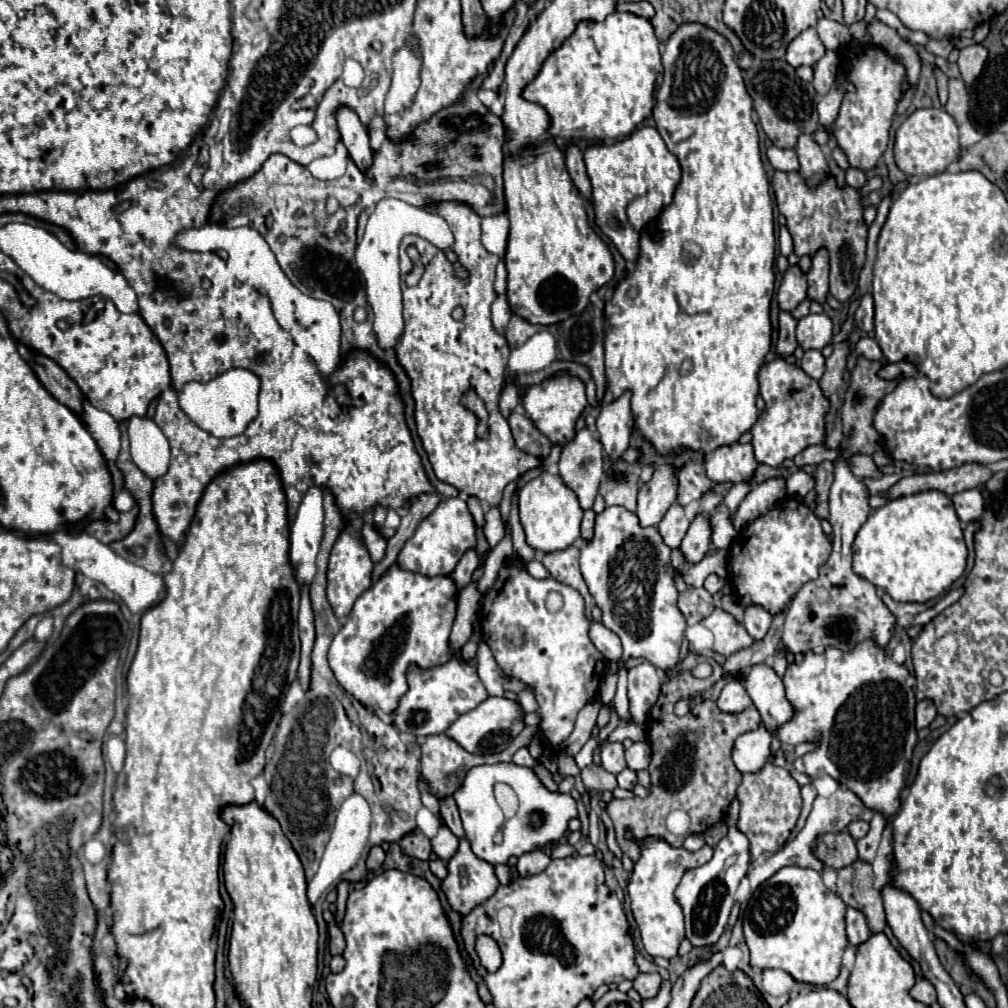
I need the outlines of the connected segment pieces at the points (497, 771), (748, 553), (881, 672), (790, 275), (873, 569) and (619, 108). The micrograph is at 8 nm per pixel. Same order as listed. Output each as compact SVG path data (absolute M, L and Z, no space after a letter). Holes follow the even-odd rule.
M514 762L482 764L476 768L470 768L464 776L464 782L454 792L454 800L460 810L460 820L462 820L464 832L472 844L472 852L480 860L484 860L492 866L508 862L510 856L522 856L526 852L544 850L548 844L558 842L566 834L568 822L572 818L578 818L576 800L570 794L550 792L540 782L540 778L536 776L536 772L532 768L518 766ZM496 782L504 782L504 784L512 786L520 800L518 812L508 820L504 818L500 806L494 800L492 788Z
M786 498L776 508L766 512L762 518L752 522L748 528L744 528L734 544L730 546L730 564L732 564L732 576L730 584L738 596L738 600L748 604L760 604L770 614L776 614L780 610L786 610L794 598L794 594L810 580L816 580L820 566L830 556L830 540L824 536L820 520L814 516L814 512L800 500Z
M872 638L856 644L856 648L852 648L852 652L840 652L838 648L826 648L822 654L814 654L814 652L804 652L802 656L802 662L790 662L788 668L786 668L786 674L784 674L784 686L786 686L786 700L792 704L794 708L794 716L790 722L782 724L780 728L776 728L772 734L780 740L780 742L786 742L786 744L802 744L802 742L814 742L814 740L820 740L820 746L808 754L804 754L802 758L798 758L794 762L794 768L798 772L804 772L808 774L812 780L818 778L818 776L830 776L834 778L838 784L850 788L866 808L874 810L874 812L880 812L884 818L890 818L898 806L900 806L900 792L902 788L906 786L906 770L910 770L910 758L912 758L912 750L918 742L918 732L916 732L916 724L914 724L914 706L916 706L916 698L914 698L914 688L908 686L906 678L910 676L910 672L906 670L906 666L900 666L896 664L888 654L886 654L886 648L878 646Z
M790 266L778 288L778 308L784 312L792 312L804 300L806 300L806 276L798 266Z
M938 490L900 496L876 508L854 540L854 572L886 588L896 602L926 602L944 594L966 570L968 550L952 500Z
M612 12L604 22L582 20L574 34L546 58L538 76L524 88L524 98L548 110L554 138L618 140L630 136L652 114L660 72L660 42L650 20Z

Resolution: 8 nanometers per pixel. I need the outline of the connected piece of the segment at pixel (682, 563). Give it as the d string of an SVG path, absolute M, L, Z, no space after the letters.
M675 549L671 553L671 564L672 567L679 572L685 573L689 568L690 564L685 560L685 557L681 553L680 549Z

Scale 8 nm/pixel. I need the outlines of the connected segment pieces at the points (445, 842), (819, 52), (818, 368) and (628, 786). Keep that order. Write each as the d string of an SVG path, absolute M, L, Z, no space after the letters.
M440 824L438 834L430 842L432 842L432 852L444 862L448 862L458 850L458 838L452 836L452 832L448 832L446 824Z
M816 28L804 30L796 40L786 50L786 62L792 64L794 68L798 66L814 66L822 56L824 56L824 44L820 42Z
M806 350L804 356L802 356L802 360L800 360L800 368L802 368L808 376L812 376L814 380L818 380L818 378L824 374L824 370L826 370L822 352L820 352L820 350Z
M630 768L622 770L620 774L616 774L616 780L618 780L618 786L624 788L624 790L632 790L632 786L636 784L636 772L632 772Z

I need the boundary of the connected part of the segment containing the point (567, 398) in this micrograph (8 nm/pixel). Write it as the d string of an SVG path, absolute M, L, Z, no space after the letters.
M560 372L560 376L552 376L552 380L544 380L544 384L532 384L532 388L526 388L520 396L520 404L526 412L526 416L532 420L532 424L552 442L552 444L568 444L576 436L576 420L584 412L588 400L586 400L586 388L582 380L576 380L576 376L568 376L568 372Z

